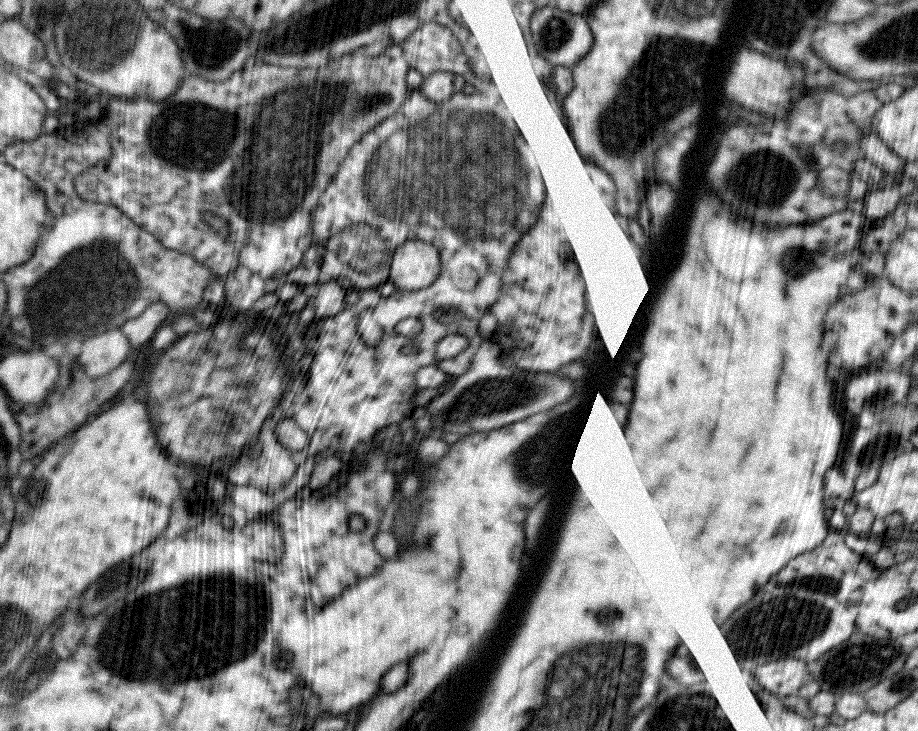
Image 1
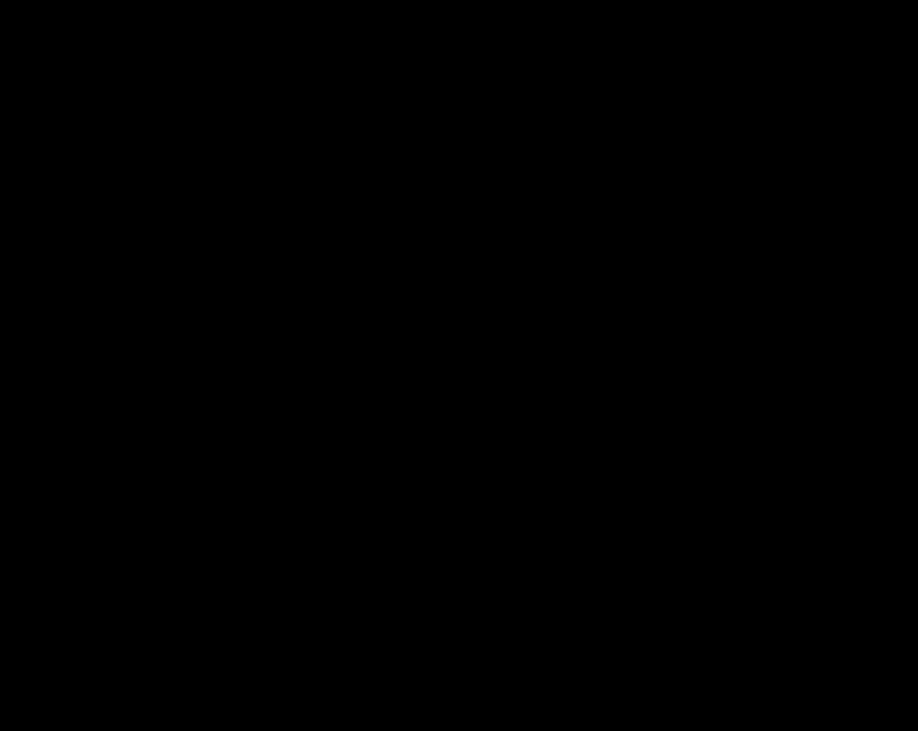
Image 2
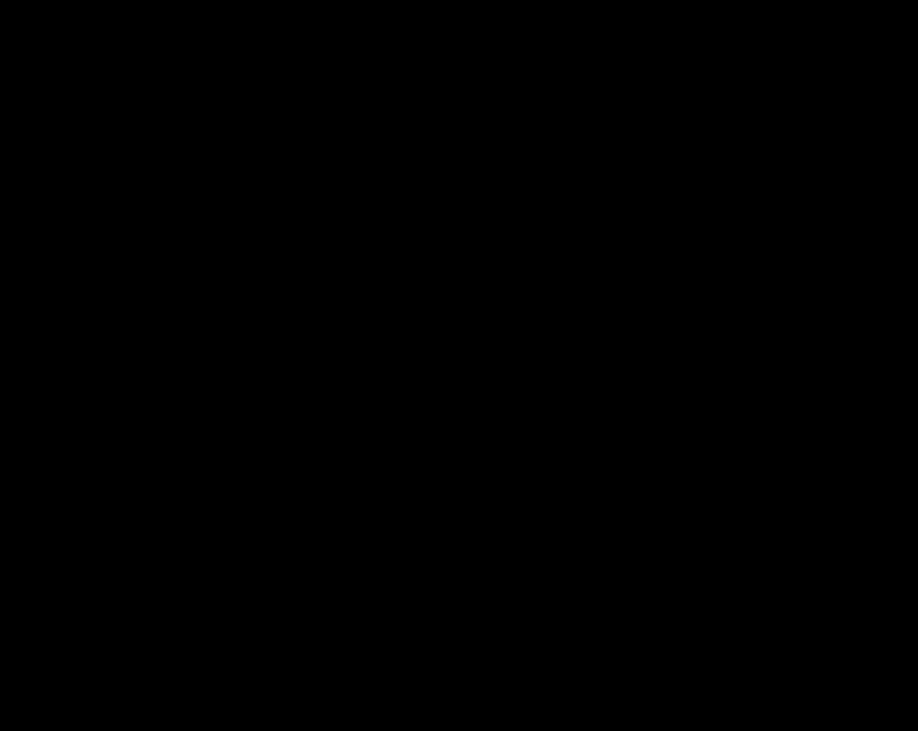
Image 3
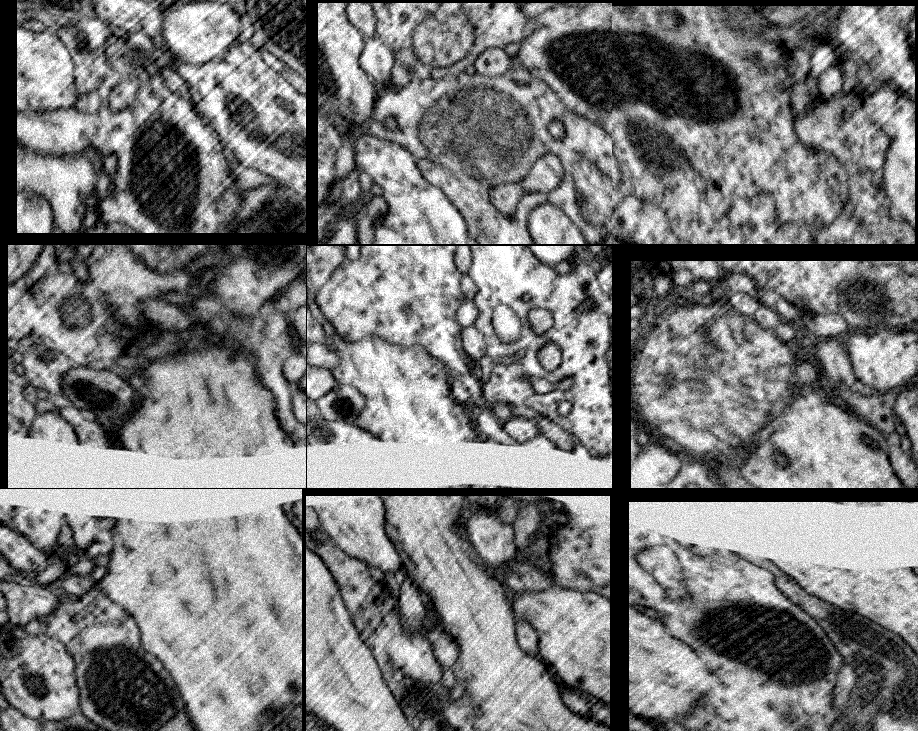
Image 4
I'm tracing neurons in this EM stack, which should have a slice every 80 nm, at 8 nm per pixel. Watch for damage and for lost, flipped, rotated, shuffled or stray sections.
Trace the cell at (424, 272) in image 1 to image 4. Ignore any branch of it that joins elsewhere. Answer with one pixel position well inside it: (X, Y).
(558, 239)

